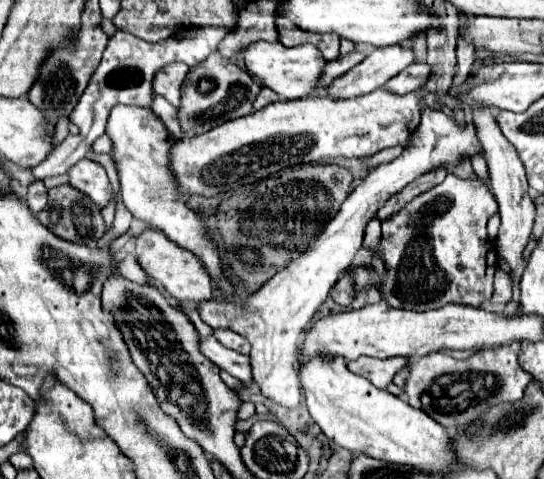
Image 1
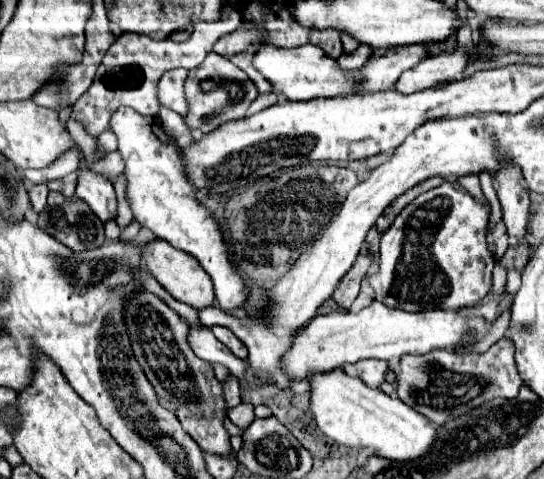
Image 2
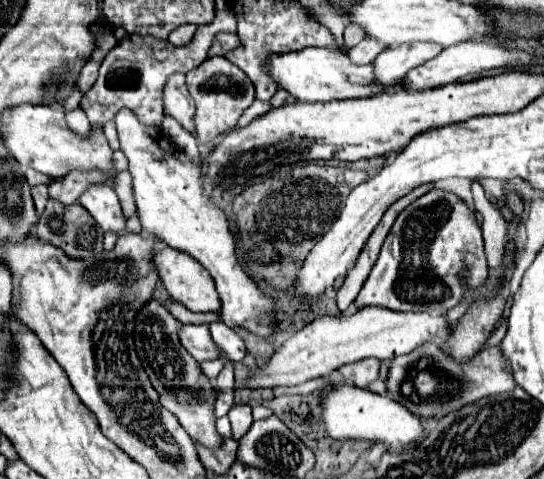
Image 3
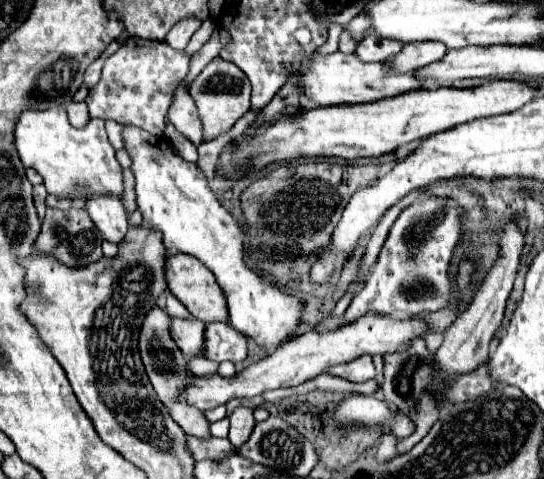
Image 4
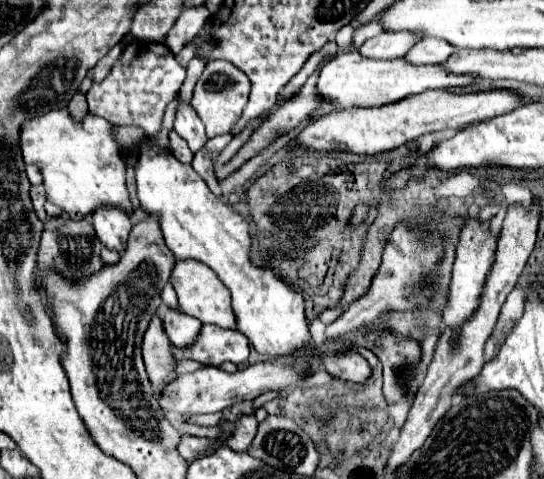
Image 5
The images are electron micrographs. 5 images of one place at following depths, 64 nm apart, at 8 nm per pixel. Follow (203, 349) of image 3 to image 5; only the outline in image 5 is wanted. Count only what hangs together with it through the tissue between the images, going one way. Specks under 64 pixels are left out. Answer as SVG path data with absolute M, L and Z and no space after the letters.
M166 310L164 314L164 330L176 348L188 348L198 338L200 328L202 322L184 312Z

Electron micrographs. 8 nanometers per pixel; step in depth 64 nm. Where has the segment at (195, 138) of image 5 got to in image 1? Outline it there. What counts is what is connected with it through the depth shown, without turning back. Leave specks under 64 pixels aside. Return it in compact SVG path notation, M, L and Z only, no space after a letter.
M172 62L172 64L164 66L160 72L156 72L156 76L152 80L154 92L164 96L172 106L178 108L180 86L186 78L186 72L188 72L188 66L184 62Z

